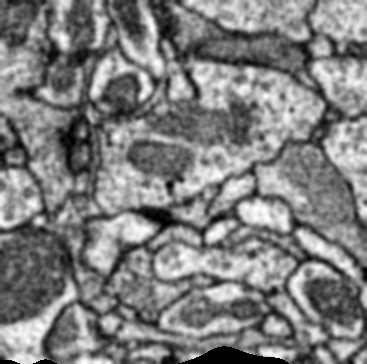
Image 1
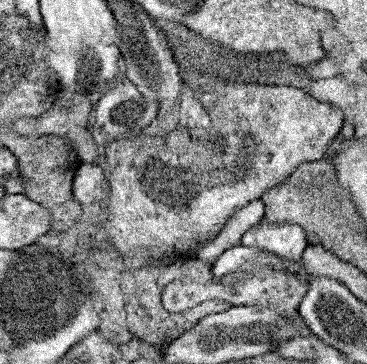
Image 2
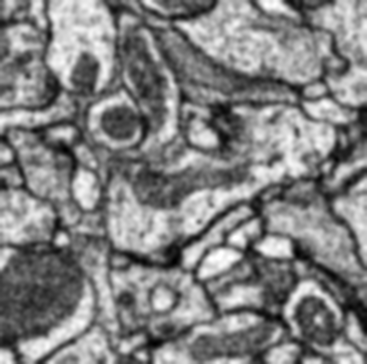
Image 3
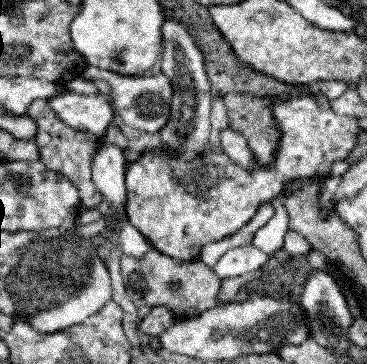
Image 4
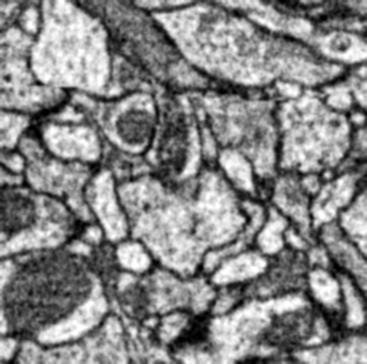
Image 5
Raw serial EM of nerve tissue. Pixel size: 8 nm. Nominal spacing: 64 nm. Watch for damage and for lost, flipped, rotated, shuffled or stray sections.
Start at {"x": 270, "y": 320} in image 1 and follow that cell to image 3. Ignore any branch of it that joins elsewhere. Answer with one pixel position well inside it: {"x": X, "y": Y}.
{"x": 282, "y": 354}

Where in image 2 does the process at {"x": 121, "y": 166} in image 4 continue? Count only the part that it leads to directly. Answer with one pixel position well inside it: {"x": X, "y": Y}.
{"x": 88, "y": 181}

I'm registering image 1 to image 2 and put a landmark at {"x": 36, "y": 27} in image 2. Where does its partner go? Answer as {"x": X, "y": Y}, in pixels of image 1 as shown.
{"x": 32, "y": 0}

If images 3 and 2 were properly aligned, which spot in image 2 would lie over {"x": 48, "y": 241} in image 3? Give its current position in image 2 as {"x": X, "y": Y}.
{"x": 44, "y": 242}

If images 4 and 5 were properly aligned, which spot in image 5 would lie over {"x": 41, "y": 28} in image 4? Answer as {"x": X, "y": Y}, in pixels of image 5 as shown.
{"x": 2, "y": 56}

